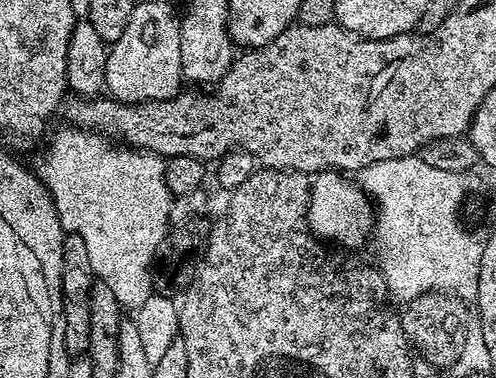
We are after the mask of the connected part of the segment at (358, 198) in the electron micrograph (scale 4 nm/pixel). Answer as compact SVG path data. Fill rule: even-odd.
M326 171L316 174L312 178L311 188L309 190L309 230L313 236L322 242L330 243L334 241L334 246L344 247L346 250L353 251L361 245L365 240L370 240L371 234L375 229L375 205L368 193L361 188L356 180L353 181L352 176L346 175L341 171Z

